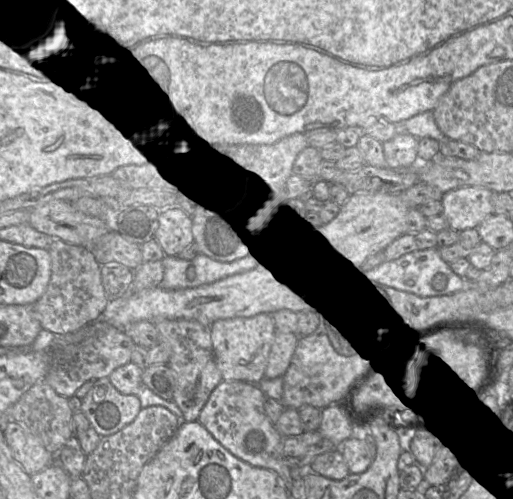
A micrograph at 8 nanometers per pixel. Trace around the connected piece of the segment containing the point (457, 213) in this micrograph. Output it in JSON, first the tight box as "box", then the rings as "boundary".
{"box":[440,187,492,232],"boundary":[[[461,187],[444,193],[440,197],[441,215],[447,227],[456,232],[477,229],[492,214],[491,194],[482,187]]]}

